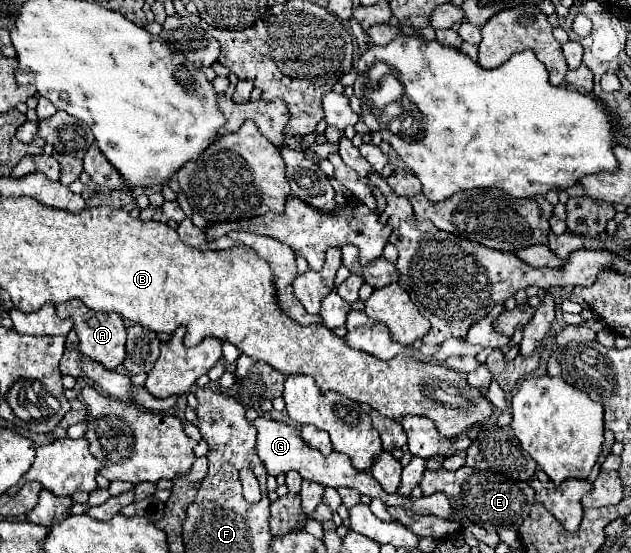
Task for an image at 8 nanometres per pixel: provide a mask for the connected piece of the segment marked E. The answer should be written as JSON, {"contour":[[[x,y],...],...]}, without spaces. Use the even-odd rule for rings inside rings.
{"contour":[[[463,465],[457,471],[427,469],[419,487],[421,487],[423,495],[431,495],[437,491],[445,493],[451,507],[455,511],[459,511],[463,517],[471,519],[473,523],[481,525],[487,531],[497,531],[501,527],[517,529],[521,525],[521,521],[529,515],[529,507],[535,503],[535,493],[529,483],[531,481],[511,479],[511,477],[491,471],[491,469],[473,469],[473,467]]]}

